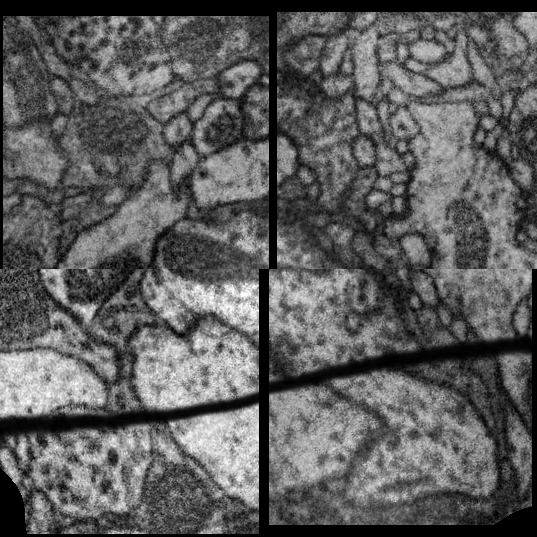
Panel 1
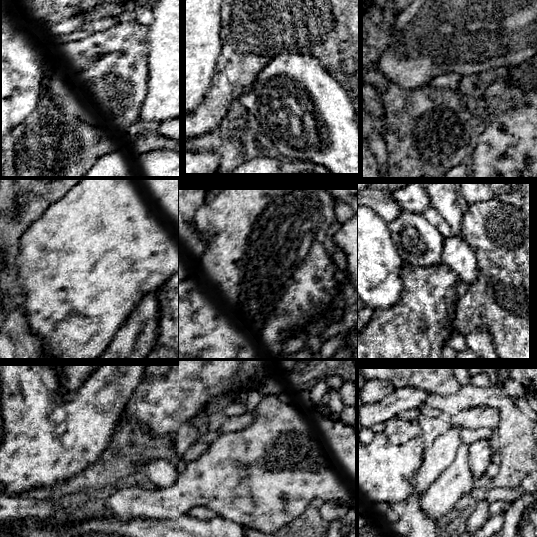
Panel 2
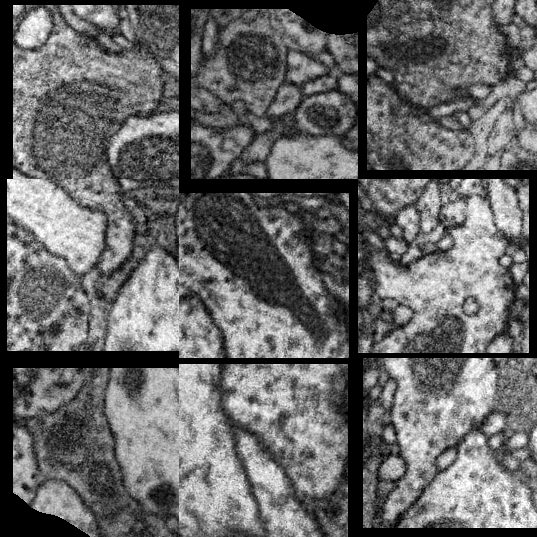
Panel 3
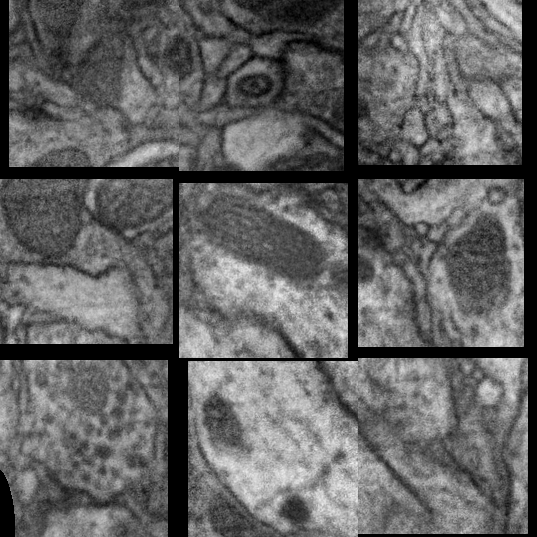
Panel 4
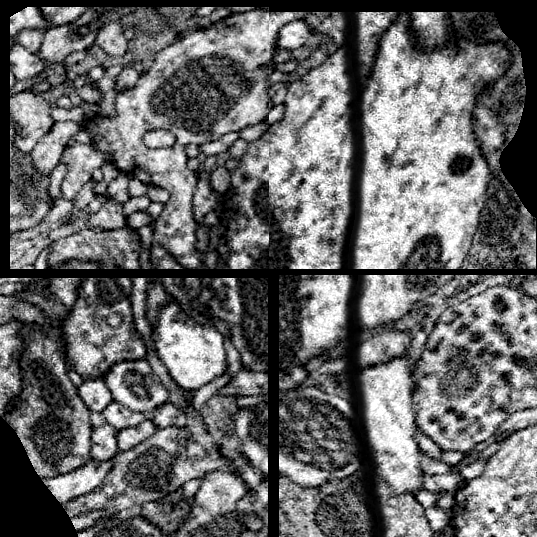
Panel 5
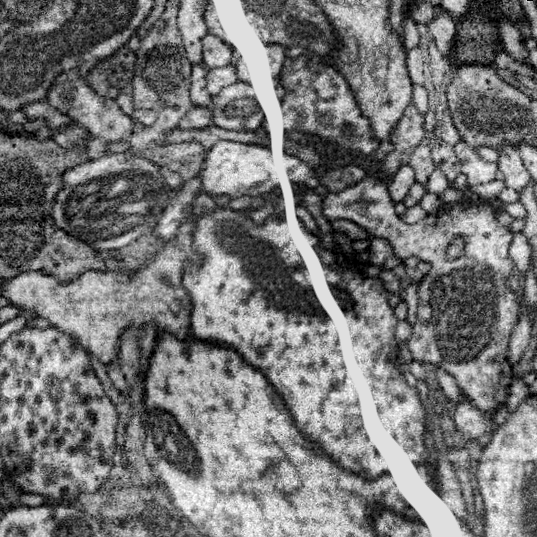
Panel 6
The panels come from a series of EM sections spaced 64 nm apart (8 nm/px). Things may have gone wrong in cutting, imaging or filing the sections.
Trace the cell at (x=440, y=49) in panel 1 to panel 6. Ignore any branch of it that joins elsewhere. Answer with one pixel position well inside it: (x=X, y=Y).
(x=444, y=30)

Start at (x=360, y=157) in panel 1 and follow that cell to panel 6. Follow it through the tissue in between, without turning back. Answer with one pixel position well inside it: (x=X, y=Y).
(x=416, y=192)

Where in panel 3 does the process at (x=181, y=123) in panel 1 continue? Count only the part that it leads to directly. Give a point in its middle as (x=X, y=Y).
(x=288, y=99)

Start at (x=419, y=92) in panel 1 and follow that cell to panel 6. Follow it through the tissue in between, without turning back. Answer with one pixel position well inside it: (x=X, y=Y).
(x=516, y=174)

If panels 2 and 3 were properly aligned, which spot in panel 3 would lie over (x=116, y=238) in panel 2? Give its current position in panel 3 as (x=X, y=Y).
(x=178, y=416)

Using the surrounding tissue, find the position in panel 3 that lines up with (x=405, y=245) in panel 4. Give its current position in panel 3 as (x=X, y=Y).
(x=368, y=312)

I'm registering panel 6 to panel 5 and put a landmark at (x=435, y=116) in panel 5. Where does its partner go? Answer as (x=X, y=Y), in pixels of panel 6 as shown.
(x=287, y=526)

